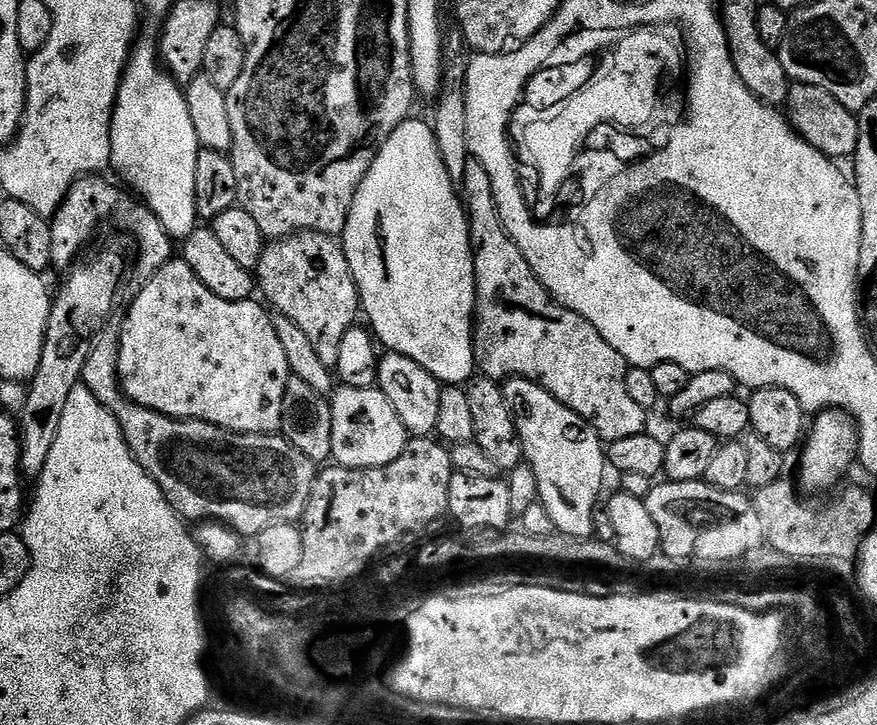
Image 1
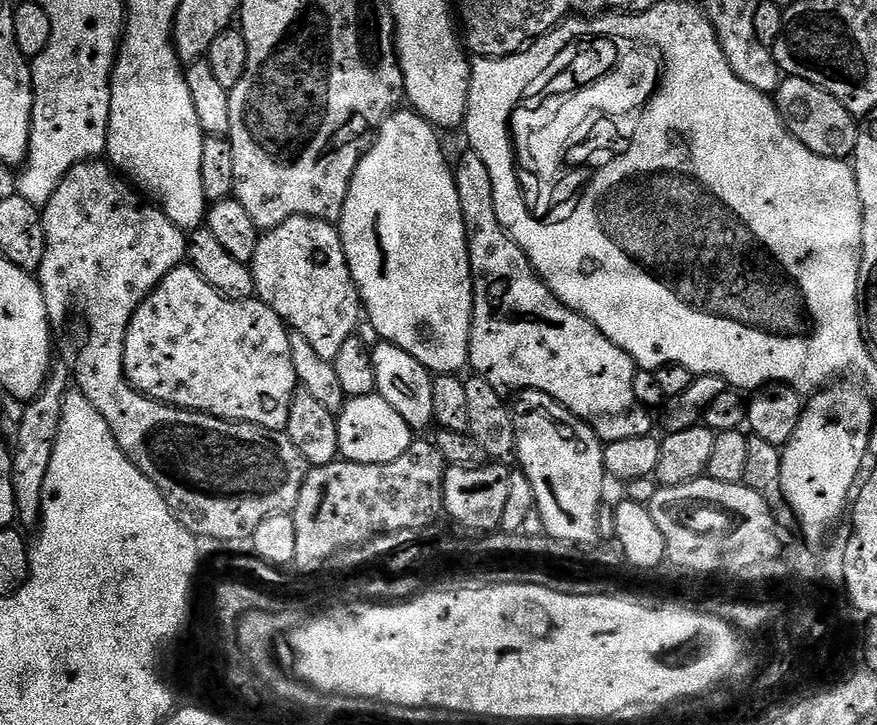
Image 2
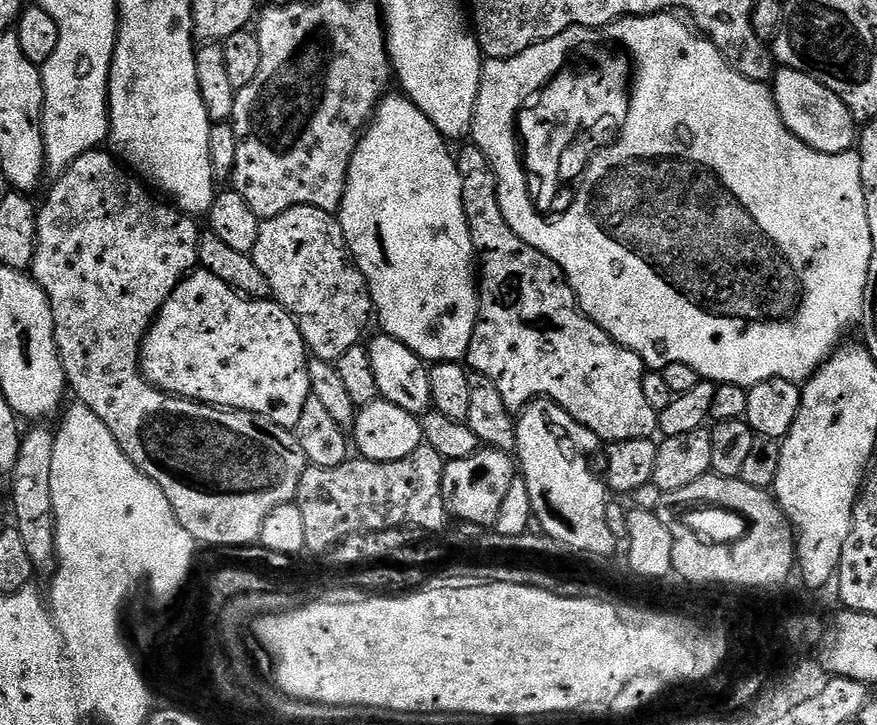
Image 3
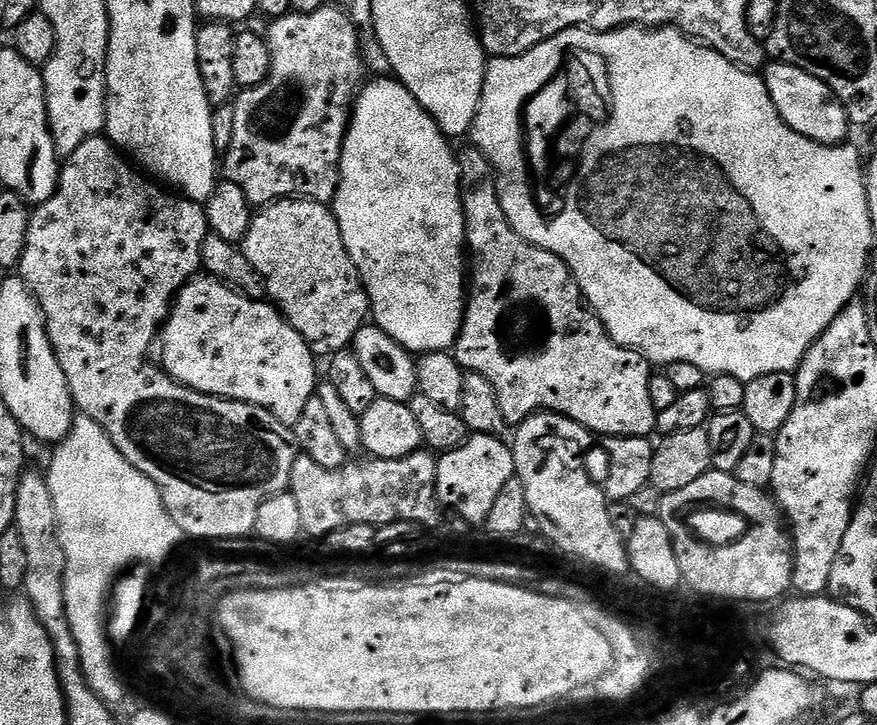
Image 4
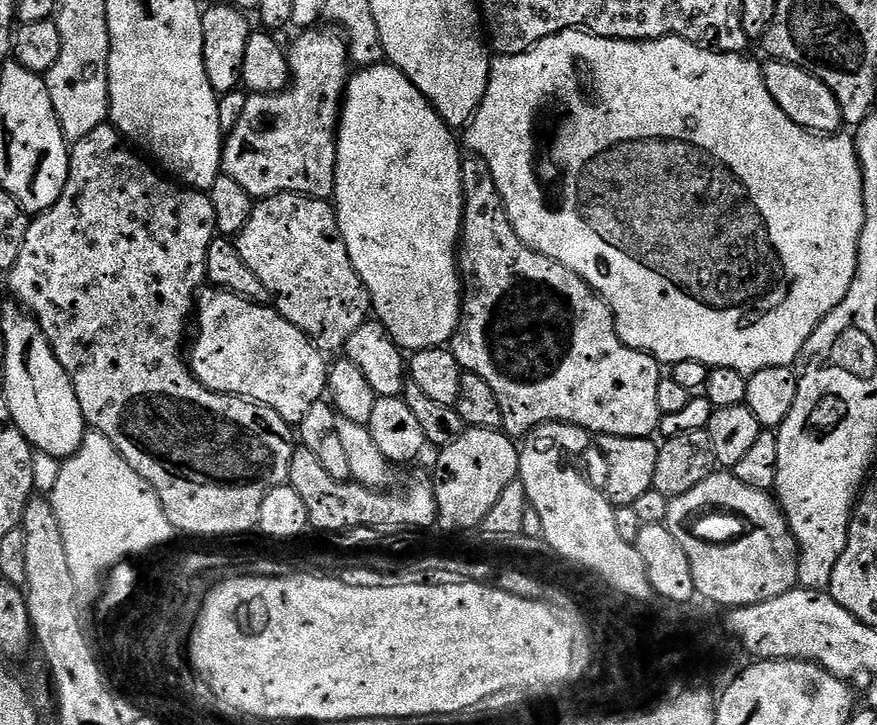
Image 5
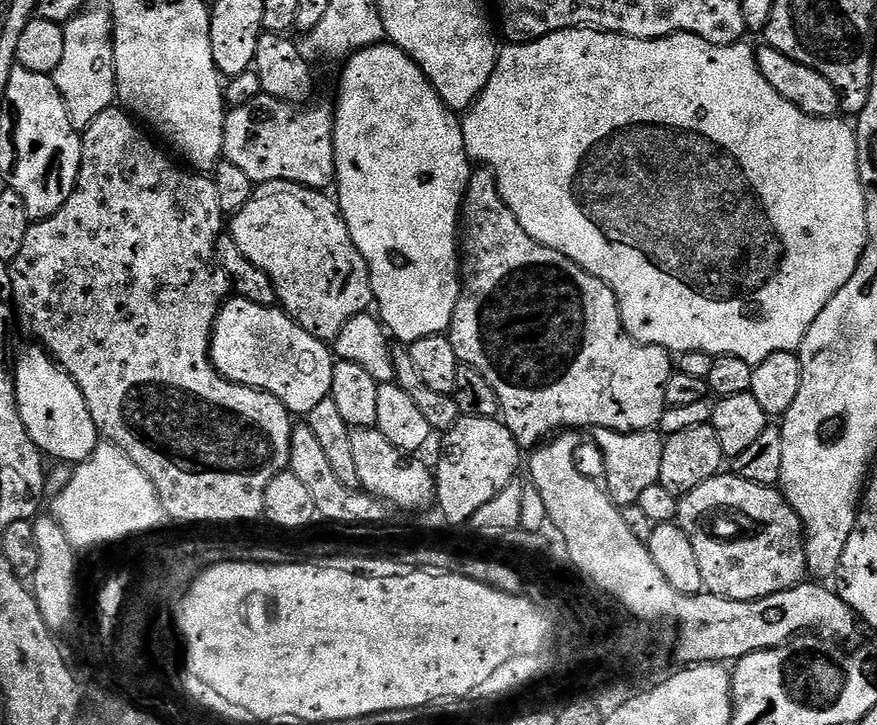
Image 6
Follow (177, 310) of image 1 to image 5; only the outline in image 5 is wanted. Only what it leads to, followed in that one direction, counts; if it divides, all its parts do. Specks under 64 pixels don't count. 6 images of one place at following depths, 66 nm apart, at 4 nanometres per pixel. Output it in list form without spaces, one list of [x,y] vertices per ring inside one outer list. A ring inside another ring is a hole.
[[[205,287],[199,293],[198,299],[194,304],[194,324],[196,328],[196,341],[192,344],[192,360],[190,356],[190,367],[192,375],[195,376],[197,382],[202,386],[206,386],[211,392],[224,392],[227,396],[242,396],[245,400],[254,400],[257,404],[264,404],[270,410],[274,410],[280,415],[286,423],[296,426],[299,425],[302,418],[306,418],[306,410],[310,410],[310,406],[314,406],[319,400],[325,399],[326,389],[328,387],[328,373],[330,364],[325,353],[313,344],[310,337],[305,332],[298,330],[298,326],[291,324],[286,317],[281,316],[275,307],[268,304],[255,304],[249,300],[247,296],[241,296],[239,292],[231,290],[217,290],[215,287]]]

